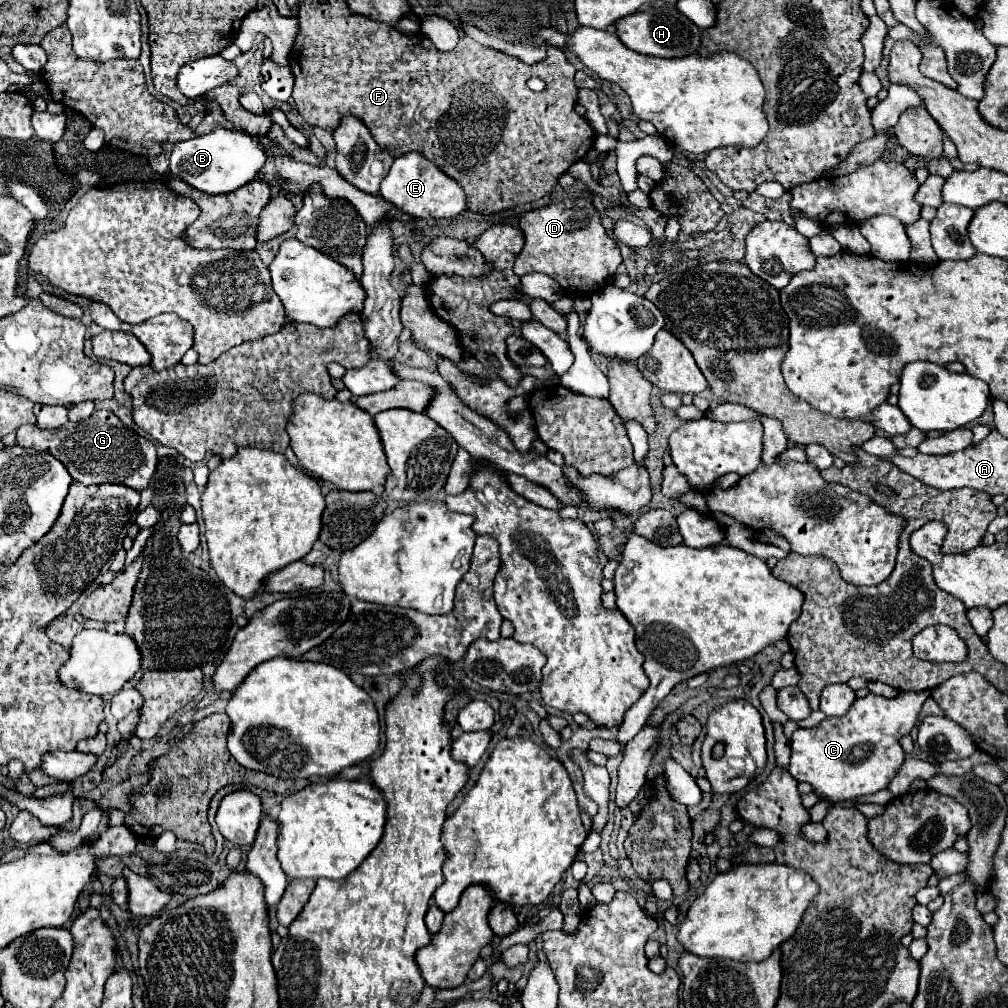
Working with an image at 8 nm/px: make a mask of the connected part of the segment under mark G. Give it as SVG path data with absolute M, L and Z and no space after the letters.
M95 410L91 418L83 422L67 422L67 428L41 430L39 426L21 426L17 432L17 444L31 450L53 454L65 464L71 478L83 484L123 484L137 492L145 490L157 464L157 452L151 440L139 436L127 428L111 410Z

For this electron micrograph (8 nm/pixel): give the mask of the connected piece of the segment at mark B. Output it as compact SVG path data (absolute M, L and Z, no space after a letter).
M215 126L215 130L203 136L177 142L171 154L169 172L201 192L227 194L255 180L265 162L267 162L267 150L261 142L261 136L227 126Z

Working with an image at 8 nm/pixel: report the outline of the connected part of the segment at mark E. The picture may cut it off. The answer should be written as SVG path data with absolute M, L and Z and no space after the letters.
M409 152L393 160L389 174L381 182L381 196L409 216L435 220L455 218L465 210L467 204L463 188L451 176L445 176L431 160L427 160L419 152Z

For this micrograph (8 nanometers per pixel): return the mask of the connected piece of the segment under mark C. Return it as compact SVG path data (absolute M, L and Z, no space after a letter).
M929 690L923 692L899 692L895 698L883 698L877 694L867 694L865 698L857 698L847 712L847 716L841 718L825 718L815 728L797 728L791 736L791 764L789 772L799 782L809 782L813 790L823 800L855 800L857 796L873 794L877 790L883 790L889 786L889 782L897 776L905 752L899 746L901 736L909 734L913 726L917 724L917 716L921 712L923 702L929 698Z

